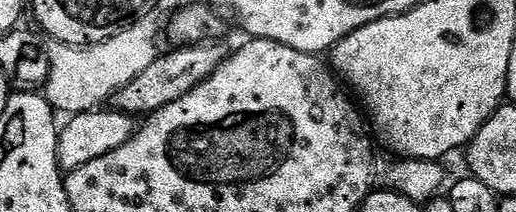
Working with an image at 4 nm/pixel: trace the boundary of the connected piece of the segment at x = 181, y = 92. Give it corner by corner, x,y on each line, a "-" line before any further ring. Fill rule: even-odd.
213,42
181,45
173,49
177,51
169,51
166,55
165,52
158,54
157,59
151,61
151,65
143,69
143,73
139,73
139,77
135,77
133,81
127,81
123,89
113,94
112,106
134,117
148,117
154,111
171,105
171,101
177,101
179,97
183,97
191,89
207,81
207,77
211,77
211,73
215,73
215,69
219,69
221,62
226,59
227,51

